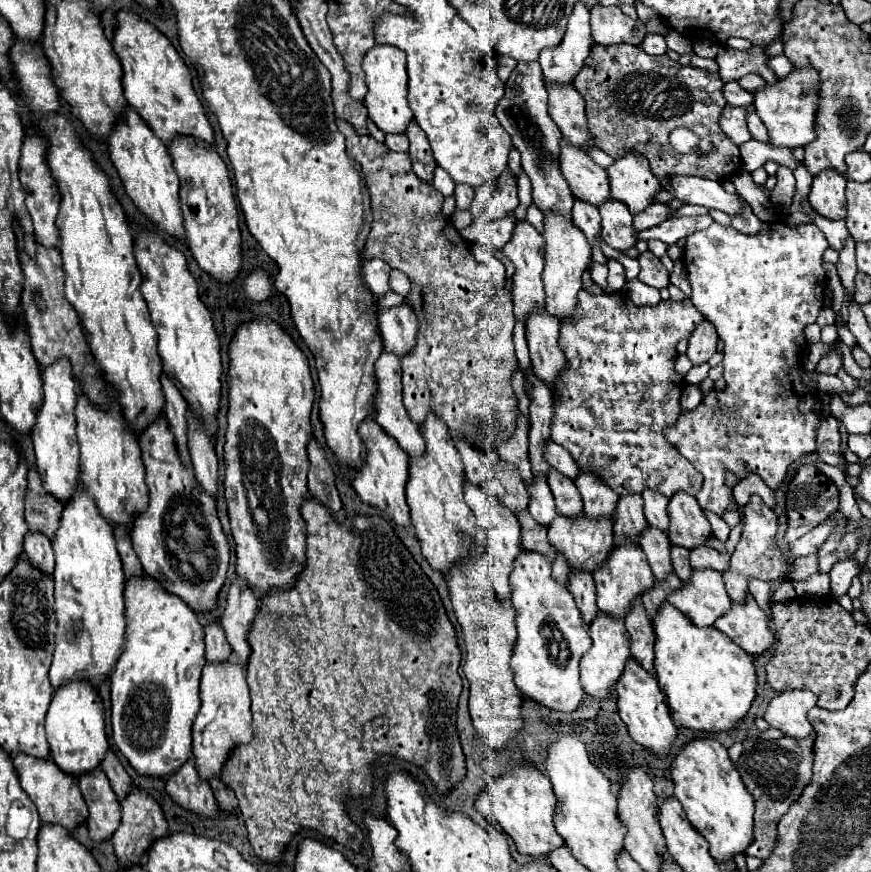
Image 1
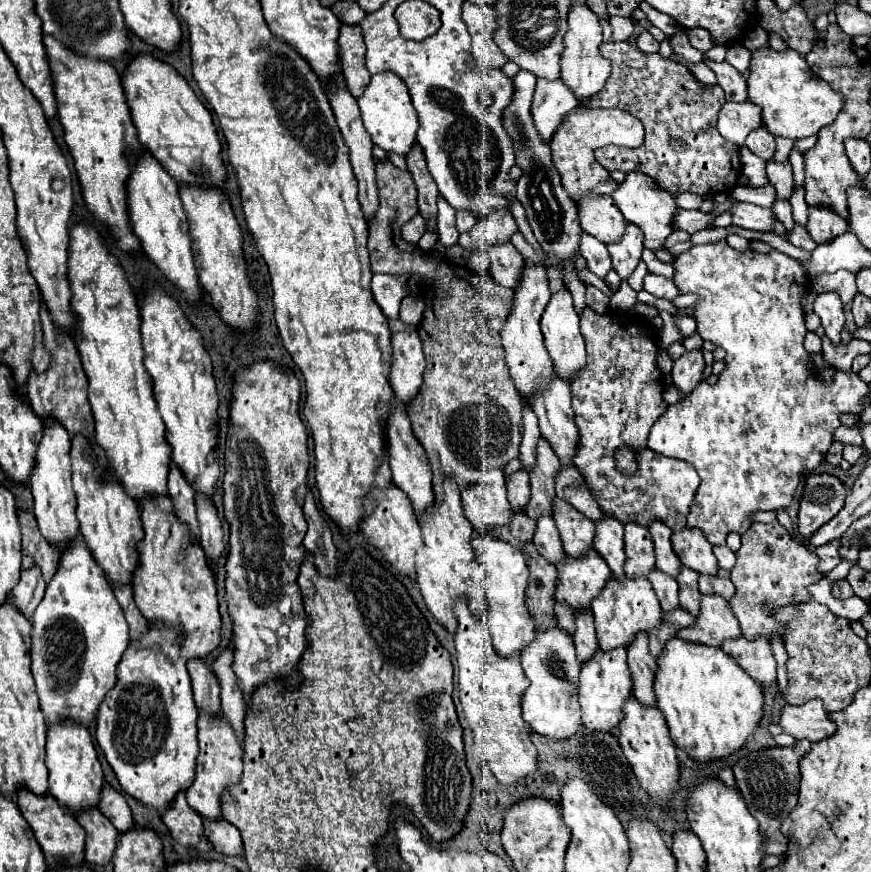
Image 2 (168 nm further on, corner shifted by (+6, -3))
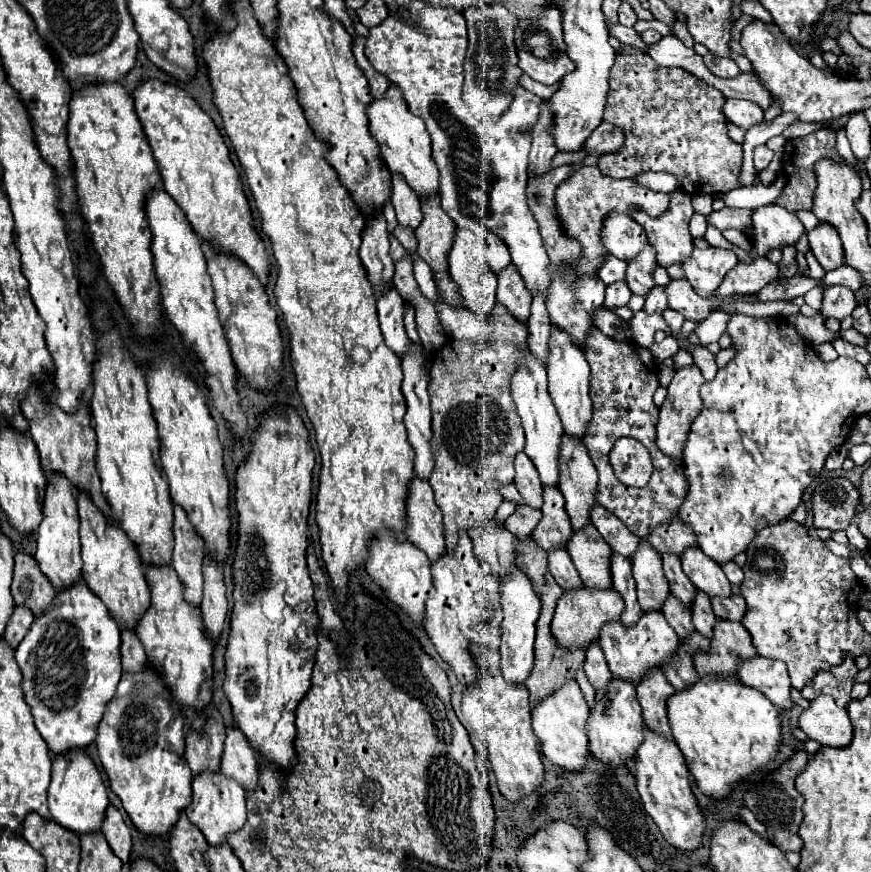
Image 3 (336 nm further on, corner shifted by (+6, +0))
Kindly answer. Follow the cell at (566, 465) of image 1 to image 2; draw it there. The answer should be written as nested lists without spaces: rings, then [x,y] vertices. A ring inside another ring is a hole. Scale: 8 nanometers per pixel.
[[[561,468],[555,478],[555,488],[561,500],[569,502],[573,508],[583,512],[589,520],[599,522],[603,518],[603,510],[599,508],[599,504],[595,504],[595,498],[591,496],[577,468]]]

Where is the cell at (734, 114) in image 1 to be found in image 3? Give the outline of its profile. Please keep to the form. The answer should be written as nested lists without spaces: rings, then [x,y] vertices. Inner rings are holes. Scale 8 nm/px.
[[[727,99],[723,105],[723,113],[729,123],[741,129],[751,129],[753,125],[759,125],[763,121],[763,109],[753,101]]]

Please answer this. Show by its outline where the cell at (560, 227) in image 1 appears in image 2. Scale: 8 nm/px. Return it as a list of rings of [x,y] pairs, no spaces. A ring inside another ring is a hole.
[[[567,290],[557,292],[549,300],[549,304],[543,312],[543,318],[541,318],[541,332],[545,338],[547,354],[553,360],[555,372],[559,374],[559,378],[563,378],[565,382],[571,384],[573,378],[583,370],[583,364],[585,364],[585,340],[579,332],[579,316],[573,308],[573,300],[571,300],[571,294]]]

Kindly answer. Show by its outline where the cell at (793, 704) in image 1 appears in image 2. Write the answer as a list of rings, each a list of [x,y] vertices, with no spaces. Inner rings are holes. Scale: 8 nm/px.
[[[819,698],[809,700],[801,706],[787,704],[783,708],[779,724],[787,734],[795,736],[797,740],[809,740],[809,742],[825,740],[833,736],[837,730],[837,724],[829,720],[829,714],[825,712],[823,702]]]

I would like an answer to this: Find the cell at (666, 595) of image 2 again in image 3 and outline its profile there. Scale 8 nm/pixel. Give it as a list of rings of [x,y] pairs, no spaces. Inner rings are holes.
[[[669,593],[667,595],[667,601],[663,601],[663,613],[665,613],[667,623],[679,635],[679,639],[687,637],[695,629],[693,623],[691,623],[691,611],[673,593]]]

